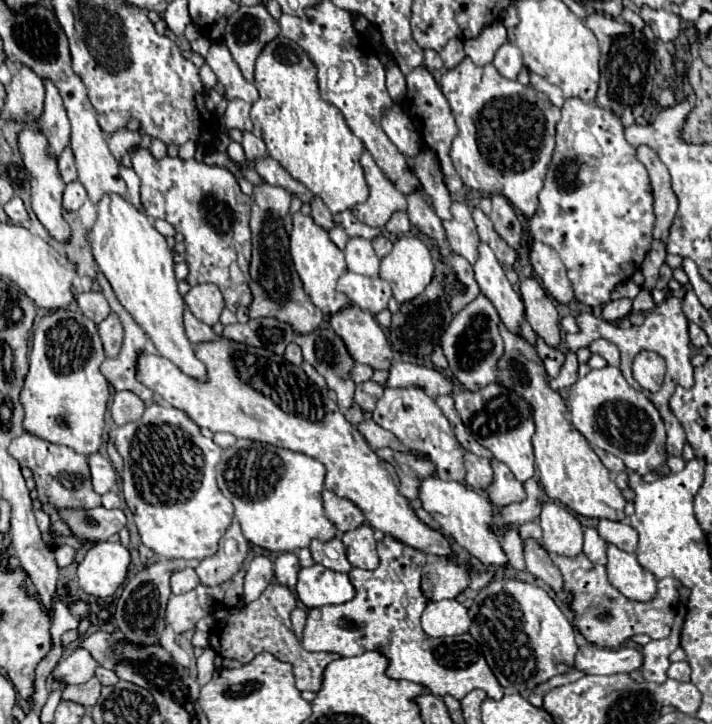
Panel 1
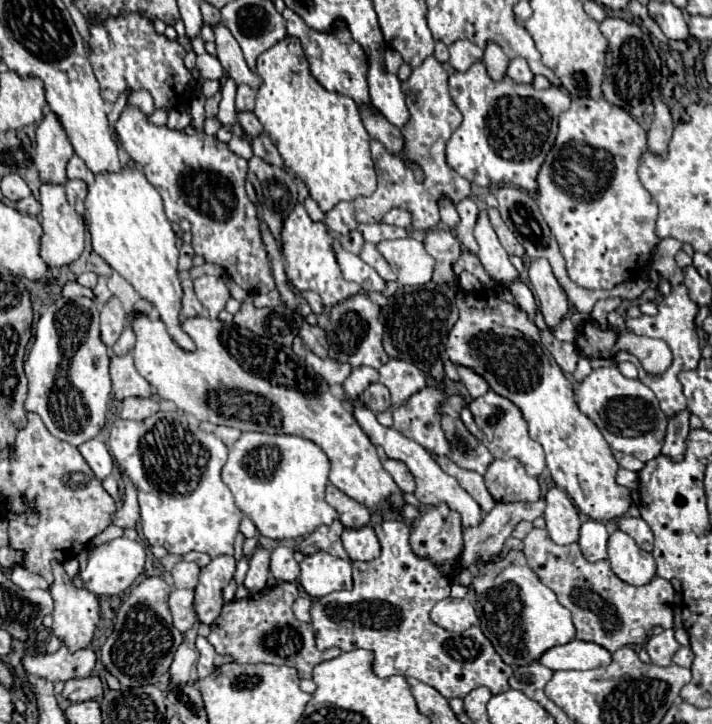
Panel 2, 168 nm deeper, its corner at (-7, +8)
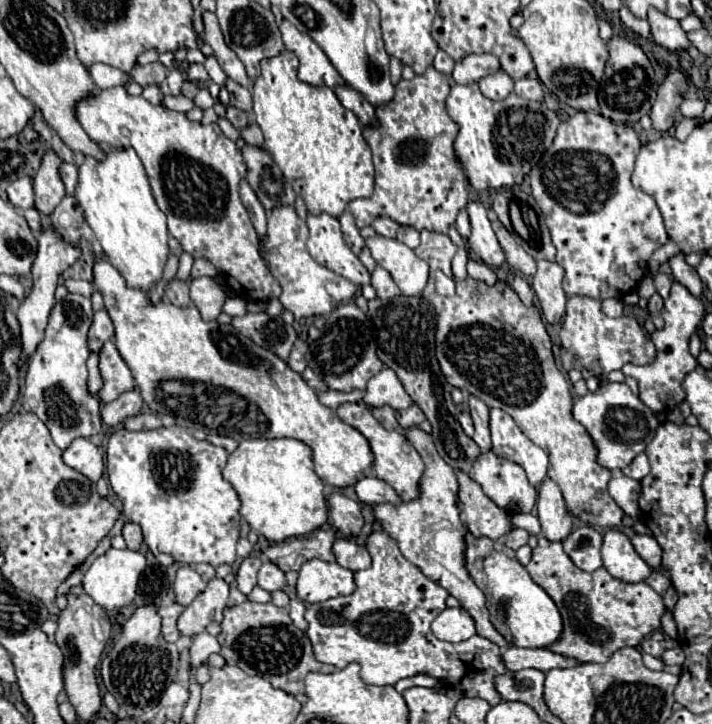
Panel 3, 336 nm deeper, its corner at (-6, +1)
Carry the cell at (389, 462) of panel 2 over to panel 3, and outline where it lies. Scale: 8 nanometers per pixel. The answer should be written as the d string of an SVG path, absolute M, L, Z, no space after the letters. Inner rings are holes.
M376 477L360 479L354 485L354 489L356 489L356 495L358 495L358 499L362 503L370 503L370 505L372 503L374 505L378 505L378 503L394 503L394 505L398 505L400 503L400 497L394 493L394 489L390 485L386 485L384 481L376 479Z

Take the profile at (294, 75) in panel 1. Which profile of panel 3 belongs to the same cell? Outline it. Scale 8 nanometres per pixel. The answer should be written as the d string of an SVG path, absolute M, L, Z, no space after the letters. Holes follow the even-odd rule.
M284 51L278 57L262 61L262 75L254 81L254 121L264 133L264 149L270 153L274 163L282 169L286 181L290 181L296 195L300 195L312 215L328 213L340 217L348 201L358 197L370 197L374 191L374 165L372 153L362 137L362 125L354 113L342 109L342 103L334 91L326 85L314 87L302 83L298 77L298 59L294 53Z

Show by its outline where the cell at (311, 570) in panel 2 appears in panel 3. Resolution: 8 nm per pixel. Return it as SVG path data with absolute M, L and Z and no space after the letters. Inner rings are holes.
M310 559L300 567L296 593L306 603L320 603L338 595L350 595L356 589L352 571L338 563Z

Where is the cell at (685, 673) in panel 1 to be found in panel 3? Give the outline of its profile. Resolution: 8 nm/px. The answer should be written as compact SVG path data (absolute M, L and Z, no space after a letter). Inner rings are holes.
M680 647L674 649L666 649L666 653L662 653L662 661L666 665L682 665L684 663L684 653Z

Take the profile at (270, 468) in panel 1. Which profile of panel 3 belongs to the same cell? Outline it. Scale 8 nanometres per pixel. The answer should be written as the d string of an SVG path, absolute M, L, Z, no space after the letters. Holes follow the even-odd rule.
M244 439L238 449L230 453L226 467L222 469L226 481L234 485L242 501L242 517L248 521L250 529L258 531L272 543L282 543L288 537L300 537L320 529L328 521L328 509L324 499L324 483L314 473L312 451L298 439Z

